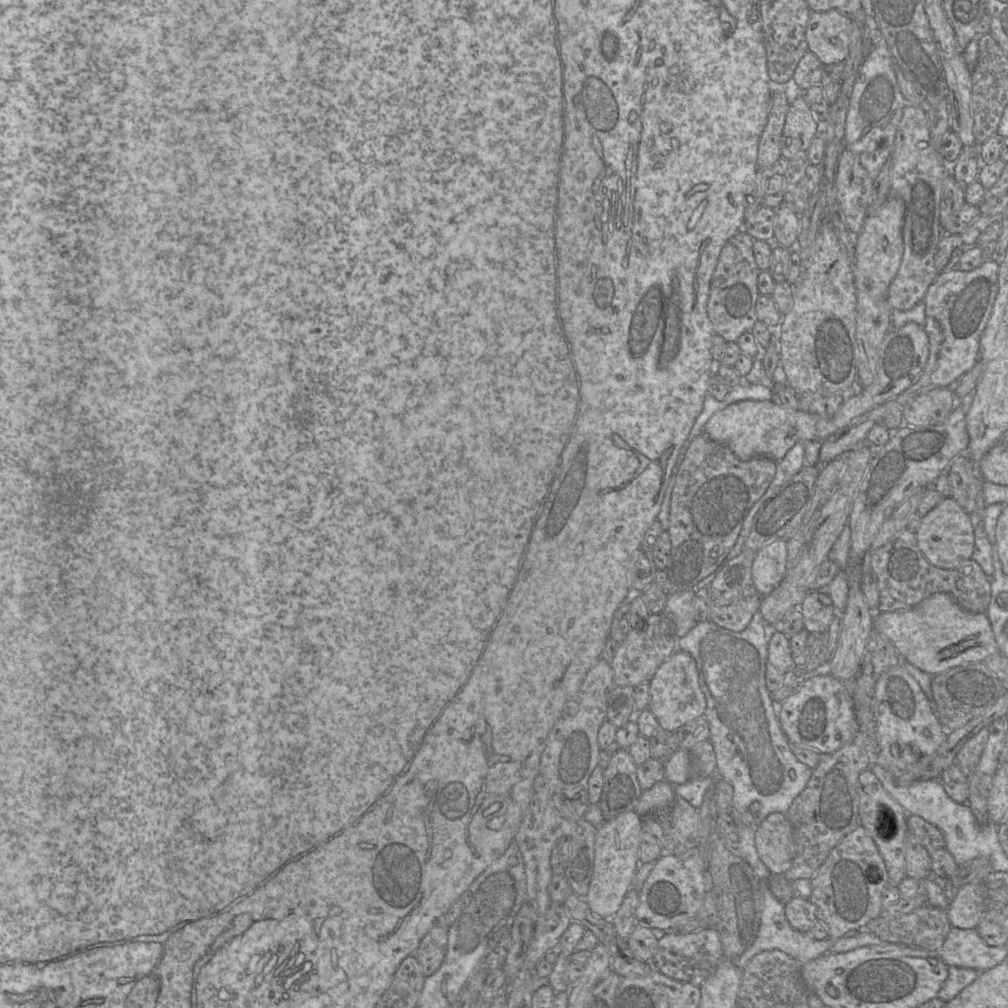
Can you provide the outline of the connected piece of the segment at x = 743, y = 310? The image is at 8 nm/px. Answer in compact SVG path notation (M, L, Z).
M744 230L730 237L721 251L712 276L707 313L715 333L722 336L726 342L737 342L744 332L752 330L758 320L755 305L760 296L760 269L754 258L753 243L754 239Z

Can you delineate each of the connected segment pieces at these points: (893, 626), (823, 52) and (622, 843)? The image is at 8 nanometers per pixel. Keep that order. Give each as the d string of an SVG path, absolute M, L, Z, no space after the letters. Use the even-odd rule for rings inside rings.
M945 592L933 593L908 609L887 612L877 610L873 614L873 627L894 644L900 656L932 676L968 662L983 662L989 655L999 652L986 613L965 610Z
M837 10L811 12L805 33L808 50L825 66L843 63L854 27L854 20Z
M634 811L604 821L597 828L594 866L586 895L586 902L595 915L602 918L614 917L620 909L640 865L639 847L643 830L643 818Z

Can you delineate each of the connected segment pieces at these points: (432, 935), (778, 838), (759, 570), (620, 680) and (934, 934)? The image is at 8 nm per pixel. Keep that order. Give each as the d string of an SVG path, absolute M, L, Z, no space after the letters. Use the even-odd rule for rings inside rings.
M433 925L411 953L418 960L425 976L433 975L443 963L448 945L448 929Z
M770 813L757 828L755 844L771 874L786 873L795 855L794 832L787 813Z
M775 540L755 556L752 565L752 579L759 594L764 597L772 593L788 571L786 540Z
M663 612L651 615L642 628L631 628L624 640L617 643L610 663L614 685L636 687L649 682L659 666L678 650L678 639L672 622Z
M925 904L911 913L898 918L878 916L866 925L865 930L879 937L882 942L938 951L942 947L951 927L946 910Z

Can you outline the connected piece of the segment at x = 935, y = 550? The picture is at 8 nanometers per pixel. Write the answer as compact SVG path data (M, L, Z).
M944 497L922 517L916 530L917 544L924 557L934 566L951 569L972 557L974 529L970 515L951 497Z

